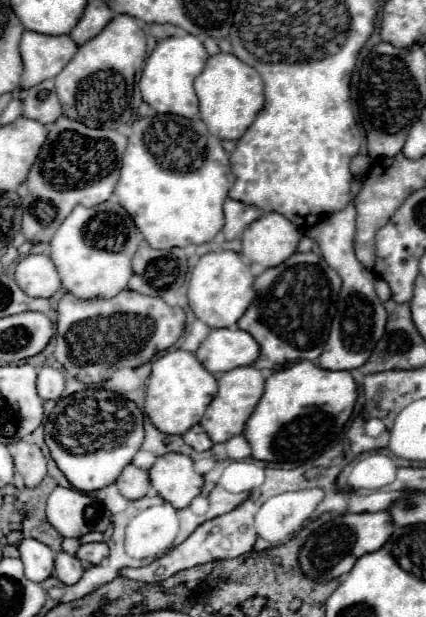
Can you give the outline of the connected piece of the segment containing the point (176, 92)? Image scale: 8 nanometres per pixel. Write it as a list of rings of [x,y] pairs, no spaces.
[[[192,34],[160,40],[154,52],[148,56],[138,84],[144,102],[148,102],[156,112],[194,118],[198,114],[198,98],[192,84],[194,78],[204,70],[206,60],[208,60],[208,52],[204,50],[204,44],[200,42],[200,38]]]

